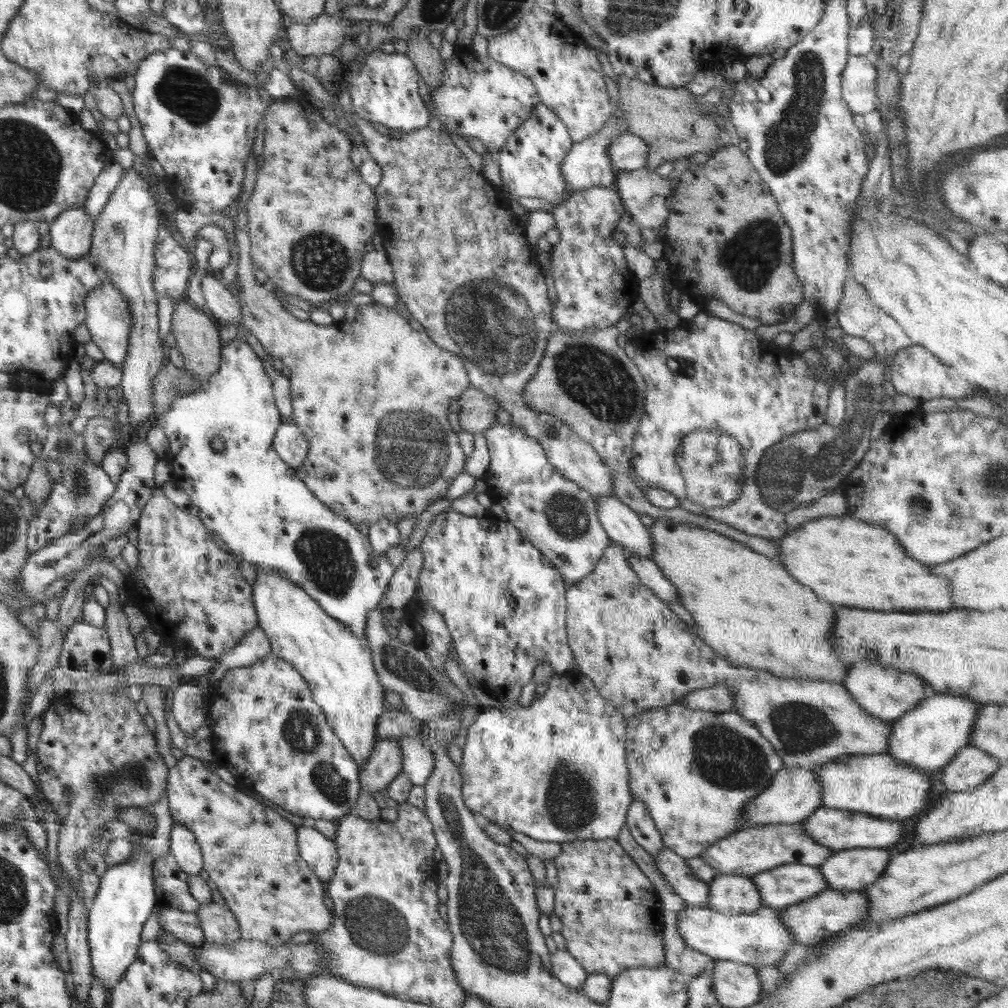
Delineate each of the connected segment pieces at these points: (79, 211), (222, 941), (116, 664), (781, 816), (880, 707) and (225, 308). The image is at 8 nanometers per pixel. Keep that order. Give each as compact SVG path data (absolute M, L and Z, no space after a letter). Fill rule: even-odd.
M83 204L61 212L49 228L50 246L66 260L85 258L90 252L93 221Z
M217 903L200 905L195 910L204 939L218 945L232 945L241 939L234 913Z
M112 602L105 608L107 615L104 629L108 633L111 644L110 671L125 668L139 658L135 647L135 637L128 630L128 621L122 607L119 602L115 604Z
M786 767L780 769L772 779L770 786L760 795L749 800L743 808L745 824L750 827L763 824L792 824L804 821L817 808L821 807L821 784L812 769L804 767Z
M877 658L855 663L848 671L846 678L840 683L862 710L888 722L904 716L905 712L911 711L921 700L934 694L931 686L926 685L911 670L900 671L892 666L884 666Z
M207 274L201 279L201 288L206 303L204 306L220 321L234 322L238 326L238 332L246 332L241 319L241 306L239 301L226 286L215 277Z

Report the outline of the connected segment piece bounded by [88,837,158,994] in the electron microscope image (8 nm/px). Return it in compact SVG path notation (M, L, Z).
M132 837L130 840L132 845L131 855L119 865L107 867L106 871L101 875L100 887L95 898L89 902L89 947L90 956L92 957L92 976L94 980L100 980L110 994L111 989L117 987L123 979L126 970L132 962L136 962L138 948L141 944L142 926L148 916L152 914L152 909L158 906L156 895L156 884L154 878L154 862L152 857L144 847L139 845L139 840Z

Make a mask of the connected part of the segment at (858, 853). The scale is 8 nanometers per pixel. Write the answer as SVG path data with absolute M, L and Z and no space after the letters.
M882 848L835 851L819 867L827 886L834 890L862 890L886 868L892 855Z

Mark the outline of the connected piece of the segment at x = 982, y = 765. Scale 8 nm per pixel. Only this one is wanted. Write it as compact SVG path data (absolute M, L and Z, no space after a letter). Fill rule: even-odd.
M969 744L942 768L940 780L948 790L962 792L985 783L1000 765L993 756Z

